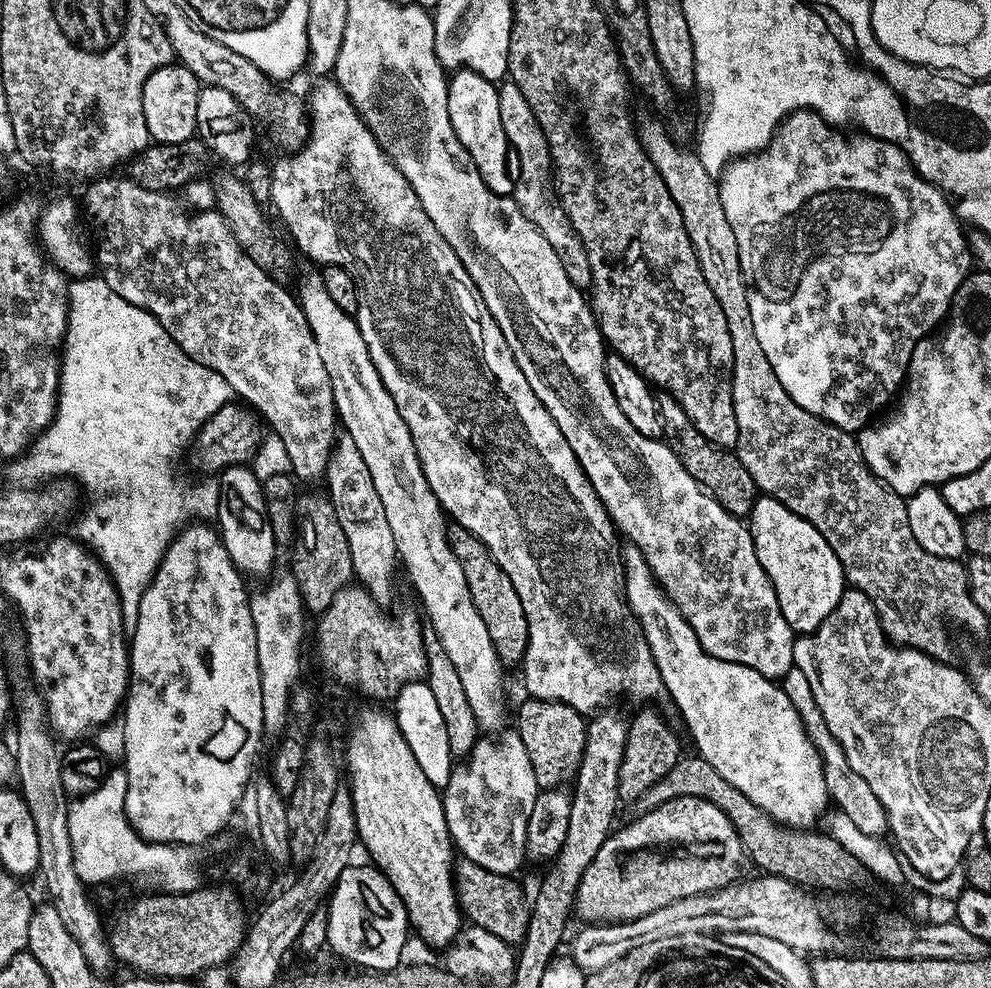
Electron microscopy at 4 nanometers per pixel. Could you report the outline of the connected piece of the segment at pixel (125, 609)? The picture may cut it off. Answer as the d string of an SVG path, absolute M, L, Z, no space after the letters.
M76 278L68 285L68 325L62 337L62 351L60 358L60 390L56 394L56 414L48 421L46 427L27 445L23 454L17 455L11 461L12 480L16 482L47 482L57 478L67 478L76 481L81 489L88 491L88 505L80 517L77 515L76 532L81 544L87 546L92 555L104 563L104 568L110 574L114 586L118 590L118 598L122 614L124 615L124 627L131 630L138 622L138 610L142 602L142 594L148 589L148 583L154 578L154 574L160 569L162 558L166 550L172 545L172 539L181 528L189 522L212 522L215 521L218 502L220 501L220 486L215 479L200 478L204 480L183 480L176 476L176 459L180 451L187 449L195 440L197 432L215 412L234 396L232 387L214 370L210 370L205 364L199 364L194 358L190 358L170 338L170 334L160 323L154 314L134 306L123 300L102 278Z

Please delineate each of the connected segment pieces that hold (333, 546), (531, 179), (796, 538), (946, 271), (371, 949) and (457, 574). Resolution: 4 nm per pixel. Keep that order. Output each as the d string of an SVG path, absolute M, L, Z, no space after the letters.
M301 491L296 497L298 535L291 549L293 552L290 565L290 571L296 577L296 584L300 588L304 607L313 614L328 609L330 602L334 602L334 594L347 588L354 580L350 542L346 542L346 533L338 522L338 514L331 499L323 491L320 492Z
M504 82L498 88L498 115L502 118L502 130L506 130L508 147L520 159L520 173L514 176L514 199L516 205L524 211L532 225L550 242L554 254L558 254L558 262L562 262L562 270L566 270L566 278L574 282L581 290L591 289L592 271L590 258L584 249L584 243L572 229L564 207L560 205L560 197L556 194L554 169L552 166L552 151L548 145L546 134L534 118L534 110L530 110L530 102L526 102L526 94L518 90L511 82Z
M761 495L750 517L752 541L762 562L762 570L772 579L778 606L793 633L815 632L844 597L844 568L820 531L798 514L794 514L773 496Z
M791 112L776 127L772 140L761 152L733 160L724 169L718 183L722 210L726 210L726 222L730 222L730 230L734 230L734 238L738 238L740 265L750 298L750 318L754 321L754 334L758 334L758 343L766 354L766 362L770 362L778 382L782 382L790 398L794 398L802 410L841 428L843 432L856 434L875 417L872 415L892 395L893 399L901 391L914 346L918 346L922 337L929 335L948 316L948 307L952 305L954 294L970 271L970 249L965 229L949 197L929 180L919 176L911 160L897 144L867 134L852 136L847 140L840 132L843 131L837 130L816 112Z
M366 864L366 866L348 865L341 872L329 895L327 910L327 945L329 949L332 948L340 957L364 967L361 968L364 970L385 972L399 967L406 936L408 932L410 934L408 915L405 904L398 898L397 892L390 886L389 880L385 878L379 868L372 864Z
M319 271L310 273L301 282L298 303L314 334L314 342L318 342L322 366L326 366L339 427L354 438L354 446L358 446L366 470L370 470L374 490L378 490L382 510L386 510L386 519L394 534L399 563L402 568L404 564L413 590L420 595L420 604L428 615L427 623L438 634L442 650L446 650L462 680L462 690L466 690L466 702L470 702L470 710L474 710L477 725L488 731L485 733L499 733L505 727L500 655L490 638L490 630L486 630L486 622L482 622L482 614L478 614L474 606L474 598L470 598L466 574L462 574L462 566L458 566L458 558L454 558L454 550L450 550L448 528L444 524L446 516L426 482L414 438L406 422L402 422L402 414L398 414L398 406L394 406L394 398L390 398L370 358L370 350L355 319L330 302Z

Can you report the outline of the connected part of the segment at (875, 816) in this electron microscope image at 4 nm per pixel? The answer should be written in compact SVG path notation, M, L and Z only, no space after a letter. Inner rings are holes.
M795 666L792 667L783 676L782 687L784 693L790 698L790 702L798 710L800 721L804 723L804 729L808 731L809 738L820 752L820 757L824 763L824 777L826 778L831 803L839 811L844 812L863 833L883 837L884 833L880 828L876 828L876 824L888 824L888 819L884 808L876 808L878 798L872 800L874 790L870 790L870 786L866 786L866 784L852 784L852 788L856 788L856 792L848 792L848 788L844 788L844 784L840 784L840 776L848 776L850 762L846 762L846 754L838 742L838 738L834 738L834 734L830 734L830 730L822 718L822 710L818 710L818 702L814 702L814 694L810 690L810 681L806 679L806 674L802 674L802 670L798 670ZM856 800L860 800L860 804L856 804Z

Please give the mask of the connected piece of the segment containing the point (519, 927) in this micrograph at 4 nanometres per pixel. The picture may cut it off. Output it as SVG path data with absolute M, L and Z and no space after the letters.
M463 858L457 859L454 864L454 879L456 881L456 898L460 901L460 907L463 915L468 916L473 925L477 928L485 928L490 930L490 934L494 934L498 938L502 938L502 942L516 946L524 939L524 935L528 933L528 917L530 915L529 897L524 897L524 892L515 884L512 876L503 876L502 874L494 874L490 870L486 870L486 866L478 866L478 862L470 862Z

